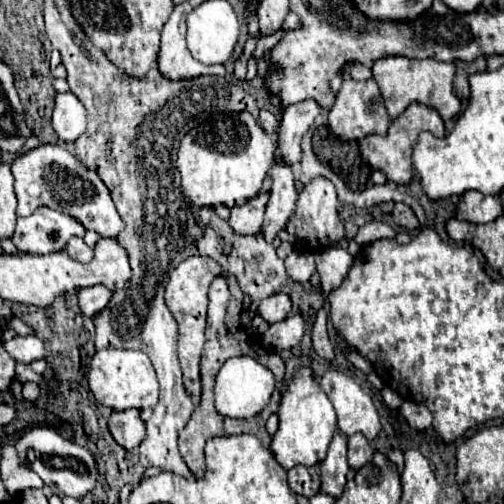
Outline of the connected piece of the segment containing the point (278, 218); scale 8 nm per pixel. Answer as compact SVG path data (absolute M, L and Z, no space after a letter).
M279 161L273 163L269 177L273 179L273 187L269 191L269 203L265 209L265 219L261 233L271 243L279 231L285 229L287 221L295 213L297 207L297 189L293 185L291 169Z

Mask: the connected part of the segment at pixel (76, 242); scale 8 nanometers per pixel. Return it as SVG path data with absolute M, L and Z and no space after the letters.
M71 237L71 239L69 239L69 243L67 243L67 253L69 253L73 259L81 261L81 263L87 263L87 261L93 259L93 249L87 247L81 237Z

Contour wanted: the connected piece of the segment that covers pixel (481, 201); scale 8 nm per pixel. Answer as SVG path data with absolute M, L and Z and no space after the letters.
M467 191L457 205L457 217L473 223L491 223L499 215L503 215L503 203L497 195L487 197L479 191Z

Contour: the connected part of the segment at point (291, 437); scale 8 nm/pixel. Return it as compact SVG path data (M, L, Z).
M309 365L297 367L293 379L287 383L287 389L281 397L277 415L279 415L279 429L271 439L271 451L277 463L287 471L293 469L295 465L311 467L321 463L327 455L331 437L337 431L337 415L329 397L315 381L313 369Z

